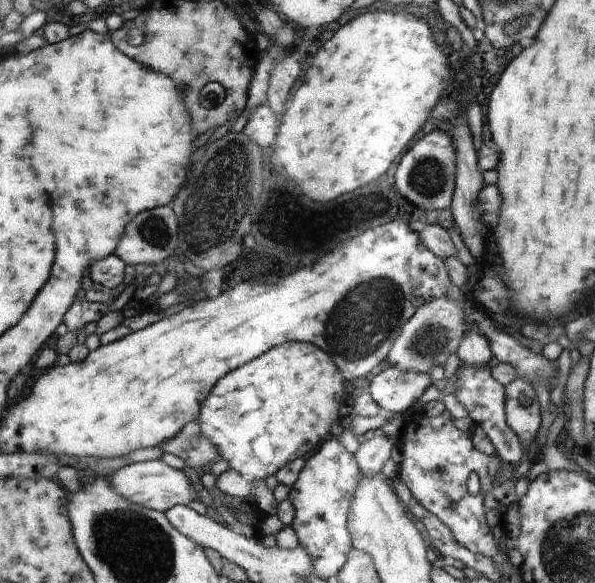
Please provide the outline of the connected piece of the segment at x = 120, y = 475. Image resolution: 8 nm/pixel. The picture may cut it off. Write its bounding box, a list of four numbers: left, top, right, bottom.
[110,459,198,513]

